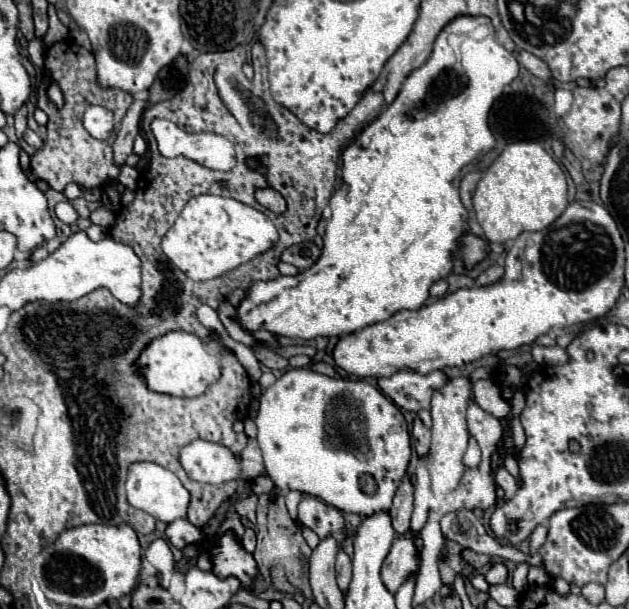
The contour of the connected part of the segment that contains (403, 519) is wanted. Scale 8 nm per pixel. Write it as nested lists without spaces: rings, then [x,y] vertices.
[[[406,474],[398,486],[398,492],[394,496],[394,504],[390,508],[392,526],[396,534],[406,534],[410,528],[410,516],[412,516],[412,502],[414,502],[414,484],[410,476]]]

